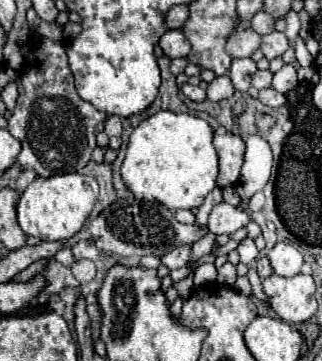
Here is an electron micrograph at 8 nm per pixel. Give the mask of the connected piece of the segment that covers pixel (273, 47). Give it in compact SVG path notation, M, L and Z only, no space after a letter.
M272 31L268 35L262 35L262 53L266 59L276 59L276 57L282 57L284 51L290 47L290 41L284 33L278 33L278 31Z

